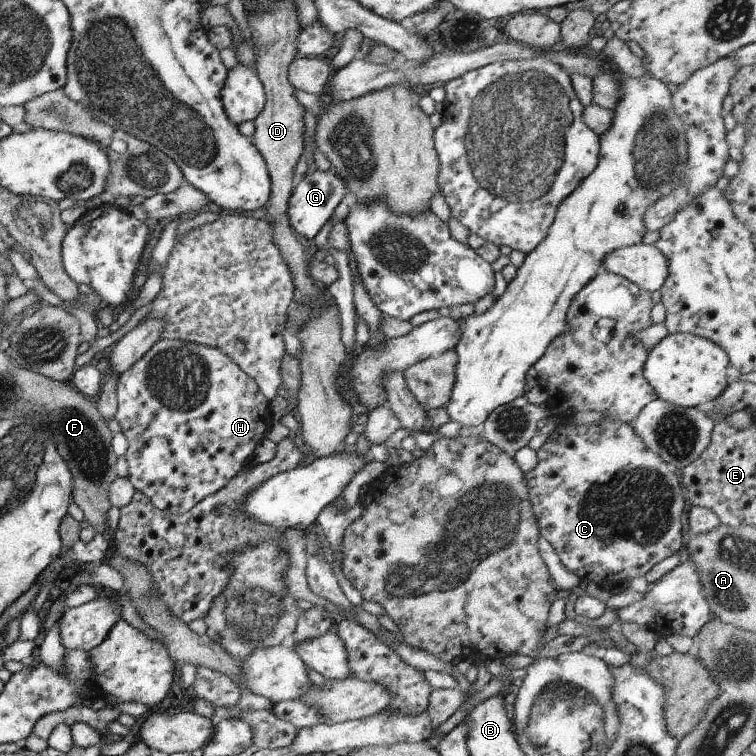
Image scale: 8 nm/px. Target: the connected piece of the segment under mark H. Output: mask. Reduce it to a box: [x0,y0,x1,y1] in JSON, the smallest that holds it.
[115,338,273,515]

